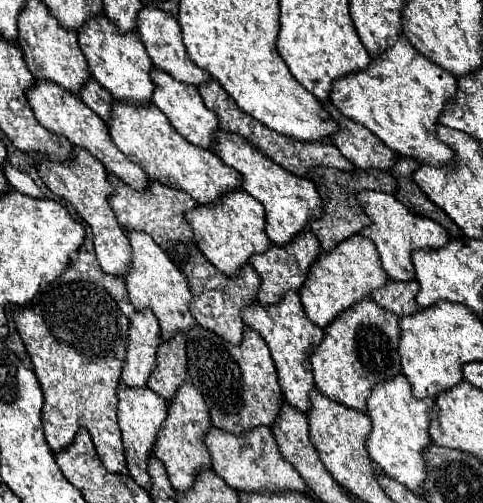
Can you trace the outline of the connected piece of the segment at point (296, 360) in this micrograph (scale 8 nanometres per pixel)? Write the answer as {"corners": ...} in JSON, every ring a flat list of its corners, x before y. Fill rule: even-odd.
{"corners":[[292,290,286,292,282,296,282,300,278,304,272,304,272,306,260,306,258,302,254,302,242,310,242,320,246,326,254,328,266,340,270,354,272,354,272,360,274,360,276,370,278,370,278,382,280,382,284,400,290,402,300,412,308,412,310,410,308,394,314,388,310,354,322,342,324,330,308,320,304,306,300,304,298,292,292,292]]}

